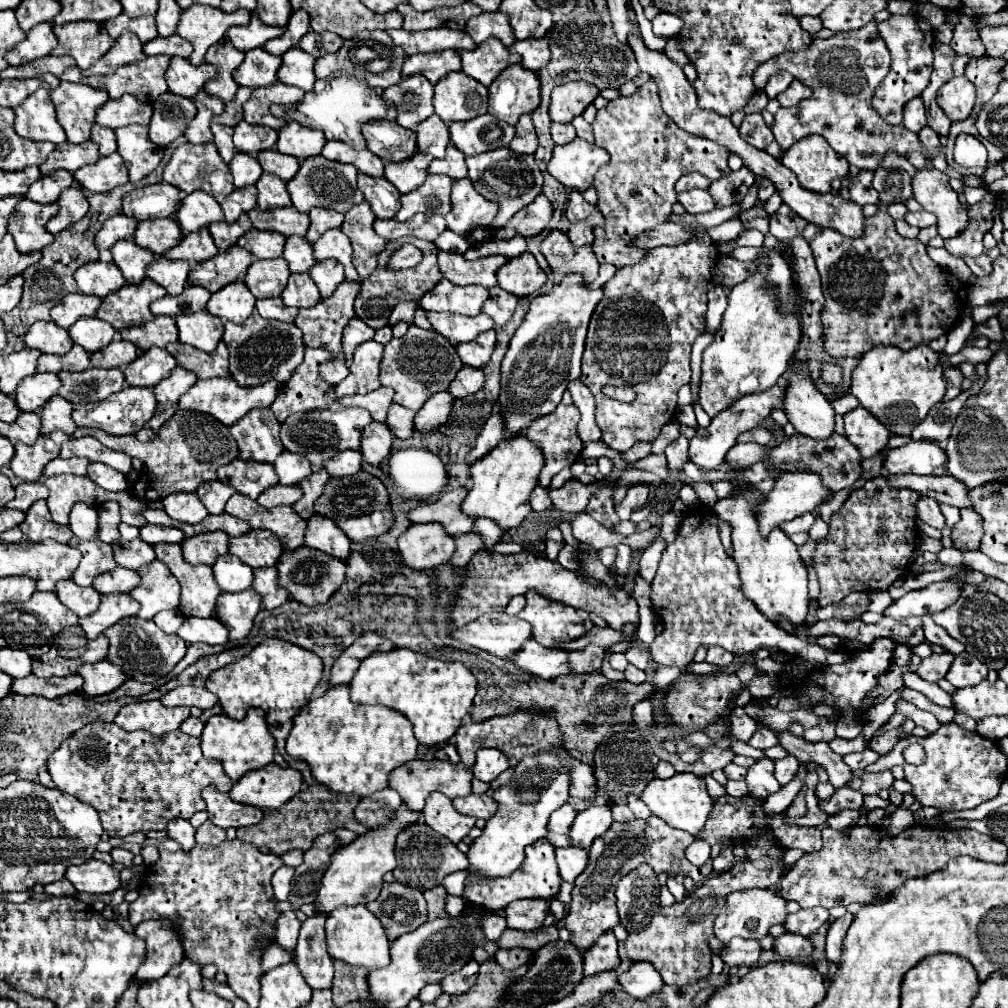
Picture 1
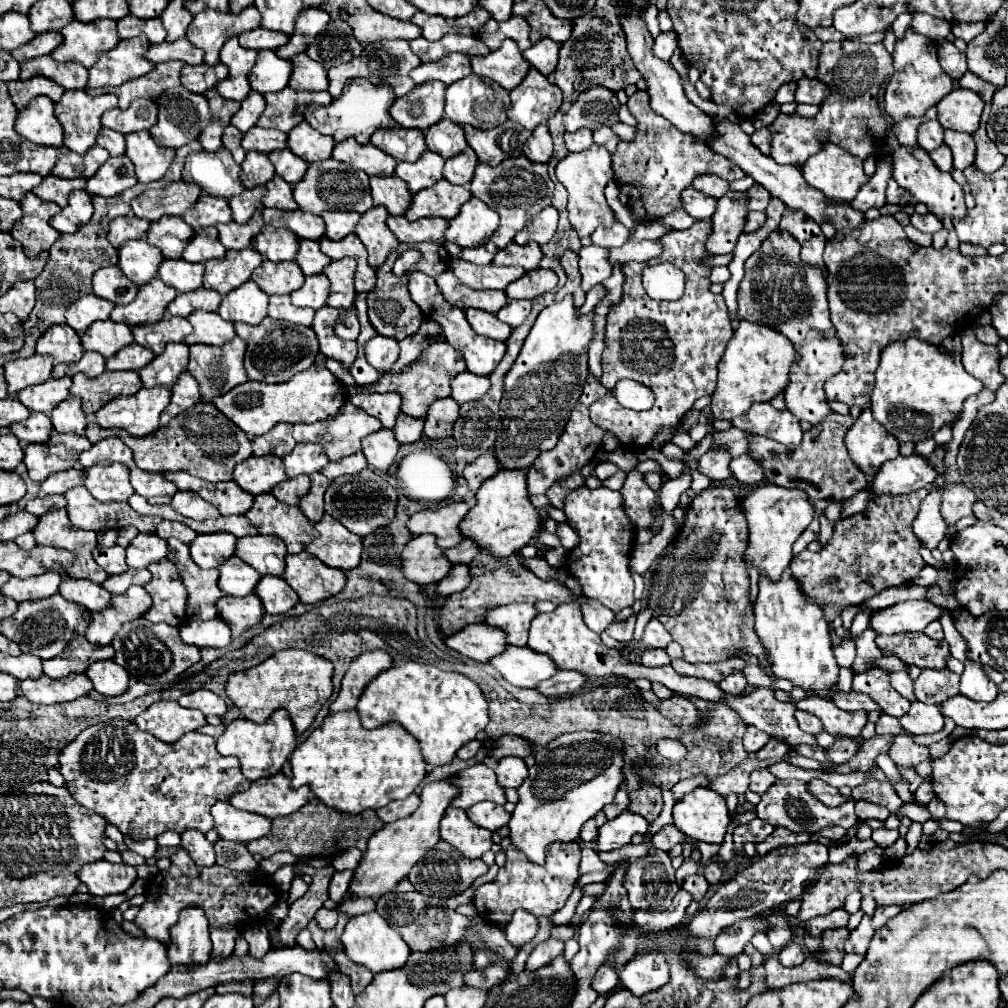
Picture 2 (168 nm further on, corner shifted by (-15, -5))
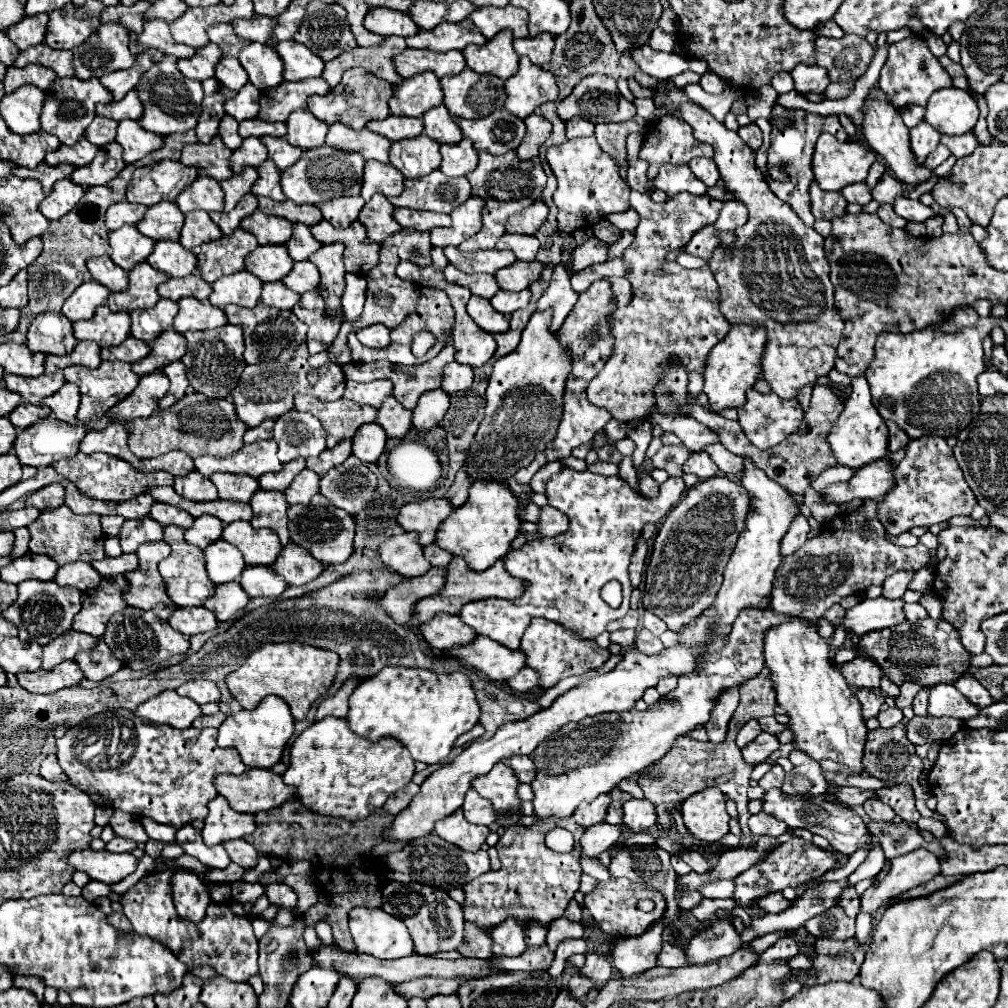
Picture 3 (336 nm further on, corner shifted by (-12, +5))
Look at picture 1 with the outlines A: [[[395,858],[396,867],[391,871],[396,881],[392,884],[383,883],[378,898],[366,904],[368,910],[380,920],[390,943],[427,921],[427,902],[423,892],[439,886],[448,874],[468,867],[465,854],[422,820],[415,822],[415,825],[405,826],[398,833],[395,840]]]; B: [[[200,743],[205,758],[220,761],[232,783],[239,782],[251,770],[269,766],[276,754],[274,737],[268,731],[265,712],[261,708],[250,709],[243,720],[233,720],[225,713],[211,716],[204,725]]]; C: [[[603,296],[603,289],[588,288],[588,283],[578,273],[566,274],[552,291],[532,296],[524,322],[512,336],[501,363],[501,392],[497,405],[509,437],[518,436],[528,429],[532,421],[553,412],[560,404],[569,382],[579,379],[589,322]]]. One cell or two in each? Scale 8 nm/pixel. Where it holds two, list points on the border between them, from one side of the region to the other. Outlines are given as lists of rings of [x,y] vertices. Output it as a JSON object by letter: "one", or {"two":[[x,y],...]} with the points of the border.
{"A":{"two":[[395,882],[400,881],[405,885],[414,886],[422,892]]},"B":"one","C":"one"}

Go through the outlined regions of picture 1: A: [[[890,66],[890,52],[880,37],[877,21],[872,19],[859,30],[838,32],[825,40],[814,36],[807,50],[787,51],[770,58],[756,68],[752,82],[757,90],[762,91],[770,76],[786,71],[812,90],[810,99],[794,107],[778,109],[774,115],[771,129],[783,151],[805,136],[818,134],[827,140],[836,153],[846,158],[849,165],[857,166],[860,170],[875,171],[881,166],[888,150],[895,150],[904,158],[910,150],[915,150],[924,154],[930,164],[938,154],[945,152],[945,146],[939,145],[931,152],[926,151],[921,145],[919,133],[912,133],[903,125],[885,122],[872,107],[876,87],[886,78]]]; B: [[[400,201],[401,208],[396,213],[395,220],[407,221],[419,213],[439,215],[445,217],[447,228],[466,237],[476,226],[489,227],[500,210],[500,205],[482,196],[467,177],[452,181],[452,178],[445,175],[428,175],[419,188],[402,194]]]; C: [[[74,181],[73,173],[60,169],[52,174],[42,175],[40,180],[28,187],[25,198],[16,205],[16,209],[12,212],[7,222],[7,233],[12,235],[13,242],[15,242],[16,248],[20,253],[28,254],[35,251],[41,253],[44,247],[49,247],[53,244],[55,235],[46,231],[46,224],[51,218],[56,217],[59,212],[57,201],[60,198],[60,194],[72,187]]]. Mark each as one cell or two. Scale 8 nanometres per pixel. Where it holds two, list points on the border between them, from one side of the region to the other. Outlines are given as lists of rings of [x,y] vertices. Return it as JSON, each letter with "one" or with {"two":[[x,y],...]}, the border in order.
{"A":"one","B":{"two":[[453,181],[450,191],[452,207],[444,216]]},"C":{"two":[[25,198],[27,197],[44,204],[56,202]]}}

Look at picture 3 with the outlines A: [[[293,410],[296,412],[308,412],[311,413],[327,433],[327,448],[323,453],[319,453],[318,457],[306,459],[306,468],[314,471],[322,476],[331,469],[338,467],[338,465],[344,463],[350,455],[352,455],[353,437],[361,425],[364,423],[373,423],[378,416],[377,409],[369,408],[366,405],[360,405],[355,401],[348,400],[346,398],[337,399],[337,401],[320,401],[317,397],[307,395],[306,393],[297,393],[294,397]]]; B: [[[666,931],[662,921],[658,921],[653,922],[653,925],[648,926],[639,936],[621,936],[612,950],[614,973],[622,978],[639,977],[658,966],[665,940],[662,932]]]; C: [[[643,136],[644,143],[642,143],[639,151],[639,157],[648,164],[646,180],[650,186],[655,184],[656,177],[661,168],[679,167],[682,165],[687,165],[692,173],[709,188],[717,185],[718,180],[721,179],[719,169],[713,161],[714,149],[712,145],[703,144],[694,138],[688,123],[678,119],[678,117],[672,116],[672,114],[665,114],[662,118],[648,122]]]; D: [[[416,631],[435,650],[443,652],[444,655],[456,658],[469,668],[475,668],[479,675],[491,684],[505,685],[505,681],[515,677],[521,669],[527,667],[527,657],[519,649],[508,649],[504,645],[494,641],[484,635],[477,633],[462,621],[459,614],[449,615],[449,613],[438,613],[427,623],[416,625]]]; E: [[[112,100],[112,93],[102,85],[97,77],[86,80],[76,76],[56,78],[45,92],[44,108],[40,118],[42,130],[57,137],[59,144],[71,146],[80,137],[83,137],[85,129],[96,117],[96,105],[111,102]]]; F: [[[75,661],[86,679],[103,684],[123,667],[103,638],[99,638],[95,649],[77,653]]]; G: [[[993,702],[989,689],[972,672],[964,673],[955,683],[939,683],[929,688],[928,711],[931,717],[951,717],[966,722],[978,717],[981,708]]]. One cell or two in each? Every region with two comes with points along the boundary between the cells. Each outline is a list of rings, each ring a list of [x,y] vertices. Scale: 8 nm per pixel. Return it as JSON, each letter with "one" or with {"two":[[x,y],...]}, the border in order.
{"A":{"two":[[352,439],[344,438],[331,448],[327,448]]},"B":"one","C":{"two":[[712,158],[698,156],[692,158],[687,163],[687,166]]},"D":{"two":[[478,635],[471,643],[446,649],[443,652]]},"E":"one","F":"one","G":{"two":[[952,684],[969,700],[981,707]]}}

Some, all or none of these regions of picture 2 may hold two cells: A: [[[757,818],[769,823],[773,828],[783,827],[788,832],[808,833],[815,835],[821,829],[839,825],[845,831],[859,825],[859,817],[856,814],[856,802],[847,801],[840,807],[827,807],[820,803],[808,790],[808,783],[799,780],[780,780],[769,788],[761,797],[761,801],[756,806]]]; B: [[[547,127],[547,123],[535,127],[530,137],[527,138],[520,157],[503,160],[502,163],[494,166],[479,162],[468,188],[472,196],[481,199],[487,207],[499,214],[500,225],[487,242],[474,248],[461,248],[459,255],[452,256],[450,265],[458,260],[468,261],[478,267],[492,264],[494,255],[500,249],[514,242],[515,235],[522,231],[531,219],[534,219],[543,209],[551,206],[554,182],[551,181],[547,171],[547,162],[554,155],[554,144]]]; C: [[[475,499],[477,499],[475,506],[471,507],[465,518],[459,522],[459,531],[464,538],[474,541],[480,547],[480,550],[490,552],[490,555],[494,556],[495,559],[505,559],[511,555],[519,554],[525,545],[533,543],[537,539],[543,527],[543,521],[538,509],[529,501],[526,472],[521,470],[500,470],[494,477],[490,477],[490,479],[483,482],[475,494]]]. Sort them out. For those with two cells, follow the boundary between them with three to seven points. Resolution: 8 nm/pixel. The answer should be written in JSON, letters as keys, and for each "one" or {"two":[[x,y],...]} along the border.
{"A":"one","B":{"two":[[522,154],[533,162],[544,162],[546,164]]},"C":"one"}

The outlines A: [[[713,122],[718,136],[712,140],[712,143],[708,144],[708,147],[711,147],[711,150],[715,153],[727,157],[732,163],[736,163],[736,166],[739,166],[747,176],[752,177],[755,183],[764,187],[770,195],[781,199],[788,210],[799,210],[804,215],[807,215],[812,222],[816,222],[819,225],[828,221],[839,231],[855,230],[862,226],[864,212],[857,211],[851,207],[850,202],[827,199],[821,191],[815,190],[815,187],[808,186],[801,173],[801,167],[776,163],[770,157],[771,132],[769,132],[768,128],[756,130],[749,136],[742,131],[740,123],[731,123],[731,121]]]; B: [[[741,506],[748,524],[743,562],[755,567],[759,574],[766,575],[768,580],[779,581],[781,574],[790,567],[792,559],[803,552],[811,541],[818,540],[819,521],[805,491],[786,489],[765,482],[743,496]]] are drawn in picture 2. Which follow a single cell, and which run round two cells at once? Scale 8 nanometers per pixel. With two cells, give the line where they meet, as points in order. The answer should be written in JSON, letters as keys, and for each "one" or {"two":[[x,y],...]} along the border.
{"A":{"two":[[750,136],[750,142],[760,152],[769,156]]},"B":{"two":[[815,517],[794,541],[791,552],[795,556]]}}

